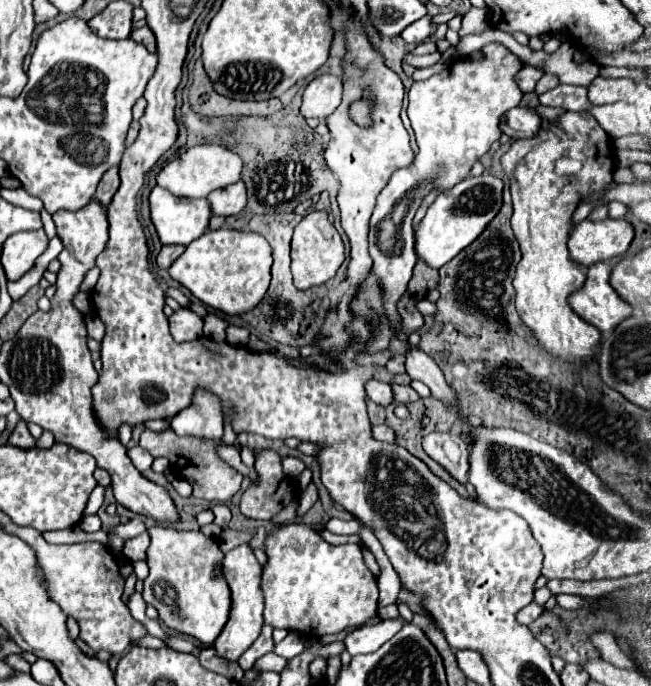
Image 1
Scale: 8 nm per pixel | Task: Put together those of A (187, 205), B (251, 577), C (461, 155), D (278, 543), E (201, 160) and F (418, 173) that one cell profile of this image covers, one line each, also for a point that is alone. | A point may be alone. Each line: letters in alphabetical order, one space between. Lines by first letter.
A
B
C F
D
E

